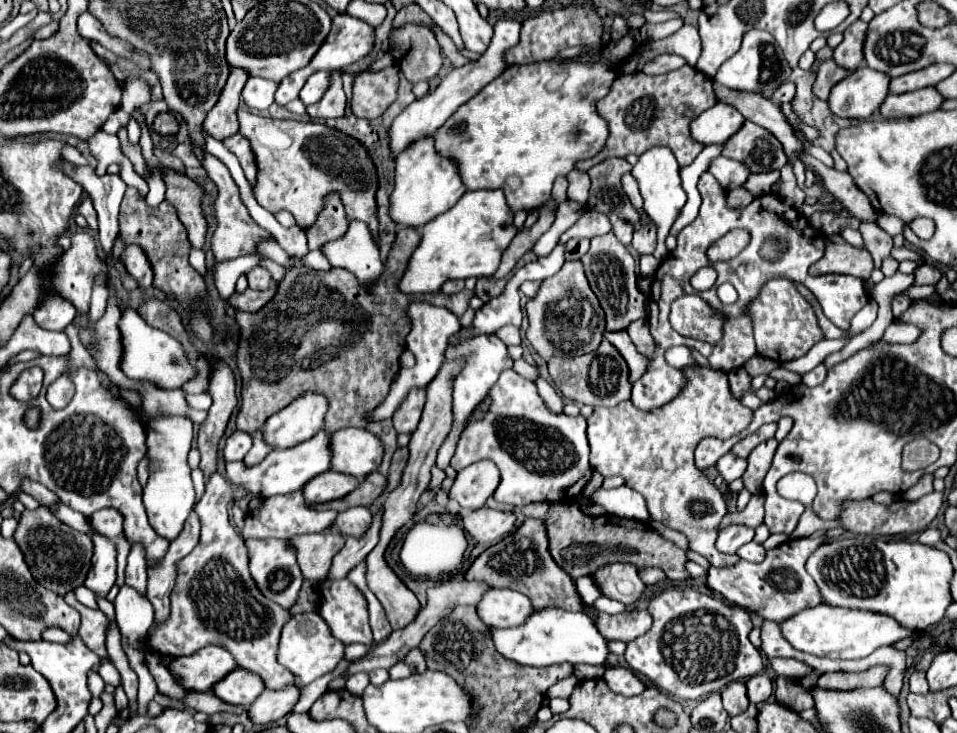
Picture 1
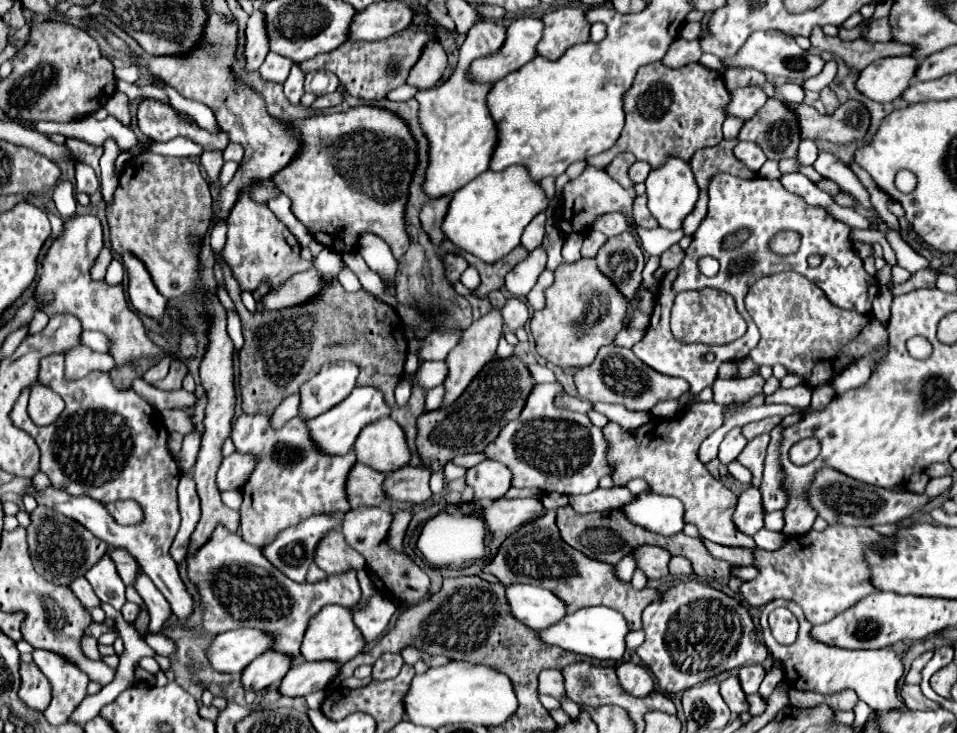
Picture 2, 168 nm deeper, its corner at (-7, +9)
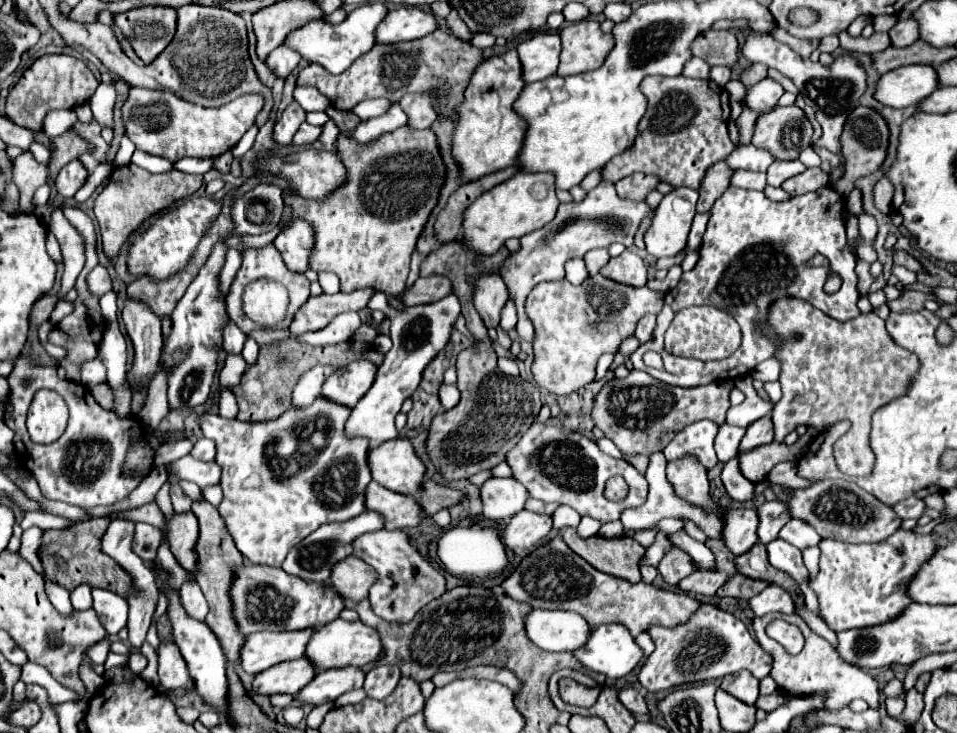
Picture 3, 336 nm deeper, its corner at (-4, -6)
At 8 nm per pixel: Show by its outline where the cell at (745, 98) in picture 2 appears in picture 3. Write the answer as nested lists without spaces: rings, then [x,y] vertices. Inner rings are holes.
[[[765,78],[749,88],[749,92],[745,96],[745,106],[755,110],[757,114],[763,114],[777,106],[777,100],[783,96],[783,92],[785,90],[781,88],[781,84],[777,84],[771,78]]]

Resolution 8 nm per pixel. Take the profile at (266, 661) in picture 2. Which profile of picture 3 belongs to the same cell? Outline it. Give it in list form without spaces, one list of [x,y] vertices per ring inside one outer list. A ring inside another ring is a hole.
[[[287,660],[277,666],[271,666],[259,672],[253,680],[253,692],[273,696],[273,694],[291,694],[297,692],[315,676],[313,668],[309,668],[309,660]]]

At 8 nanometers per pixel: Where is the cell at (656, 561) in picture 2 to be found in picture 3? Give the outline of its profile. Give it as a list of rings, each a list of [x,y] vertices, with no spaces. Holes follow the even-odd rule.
[[[671,548],[671,550],[661,558],[661,562],[659,562],[659,566],[657,566],[657,572],[663,576],[665,584],[669,584],[669,586],[675,586],[681,578],[689,576],[693,570],[695,570],[695,568],[691,566],[691,558],[689,558],[685,552],[677,550],[677,548]]]

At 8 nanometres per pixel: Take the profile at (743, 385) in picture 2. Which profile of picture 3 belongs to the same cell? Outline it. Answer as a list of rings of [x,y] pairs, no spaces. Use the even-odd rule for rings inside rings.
[[[633,370],[627,378],[611,378],[601,386],[593,398],[591,418],[597,428],[605,432],[609,440],[625,454],[647,454],[665,448],[665,444],[683,428],[697,420],[717,420],[725,422],[725,412],[729,408],[729,386],[725,382],[677,388],[653,380],[647,372]]]

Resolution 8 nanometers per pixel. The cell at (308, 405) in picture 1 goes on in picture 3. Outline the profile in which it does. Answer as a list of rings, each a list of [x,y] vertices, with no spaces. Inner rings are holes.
[[[357,360],[353,364],[353,370],[345,368],[339,372],[333,372],[321,386],[321,396],[333,404],[341,404],[347,408],[353,408],[359,398],[365,396],[365,392],[371,388],[375,380],[377,366],[367,360]]]

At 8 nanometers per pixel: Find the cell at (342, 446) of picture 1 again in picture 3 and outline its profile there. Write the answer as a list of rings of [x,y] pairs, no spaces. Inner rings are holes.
[[[393,438],[377,448],[371,448],[367,454],[367,464],[371,478],[381,486],[393,492],[419,496],[425,466],[415,456],[413,444],[407,438]]]

